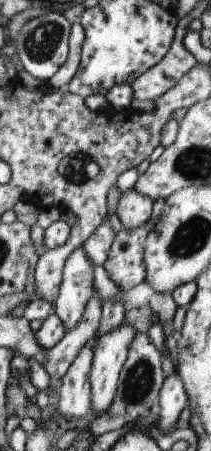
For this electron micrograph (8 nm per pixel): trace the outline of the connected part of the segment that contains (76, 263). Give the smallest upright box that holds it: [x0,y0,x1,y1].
[52,246,93,334]

